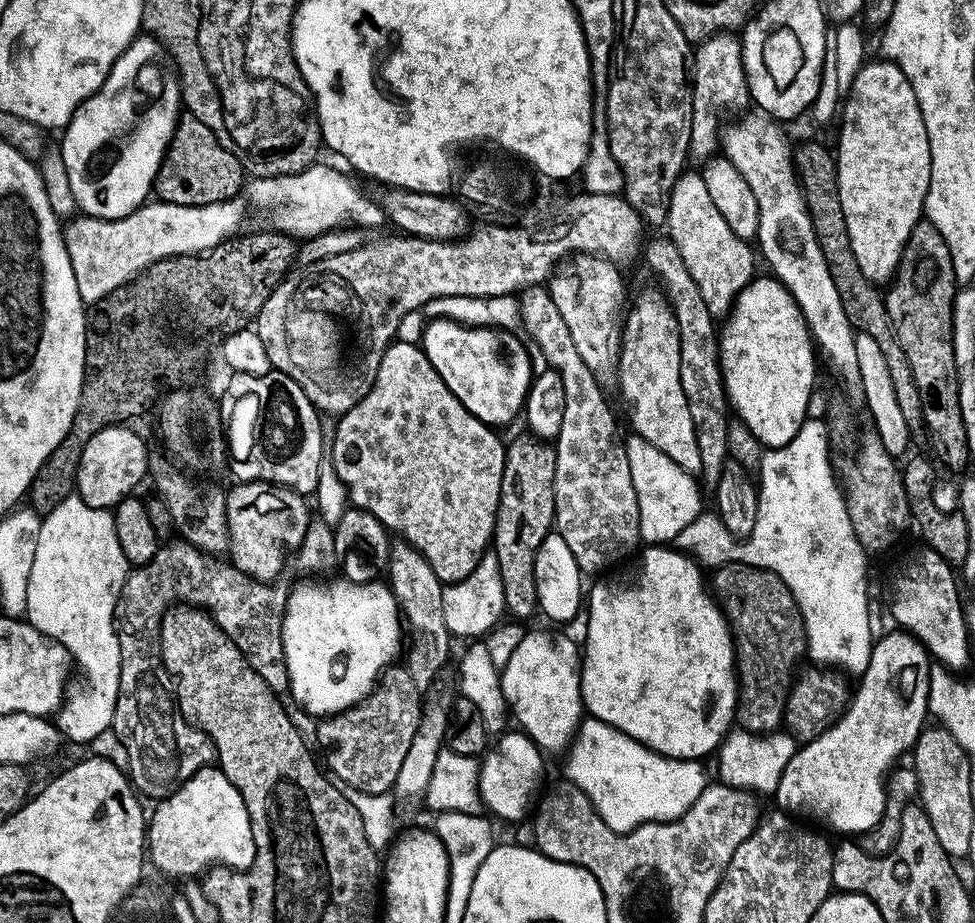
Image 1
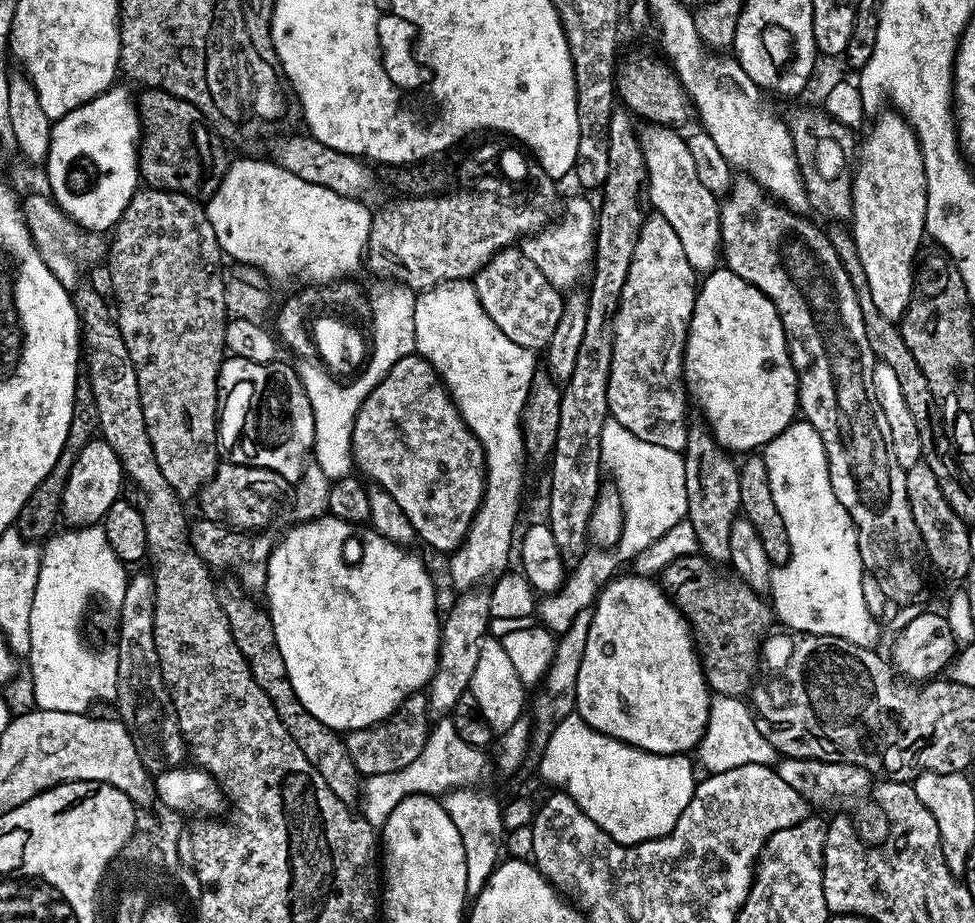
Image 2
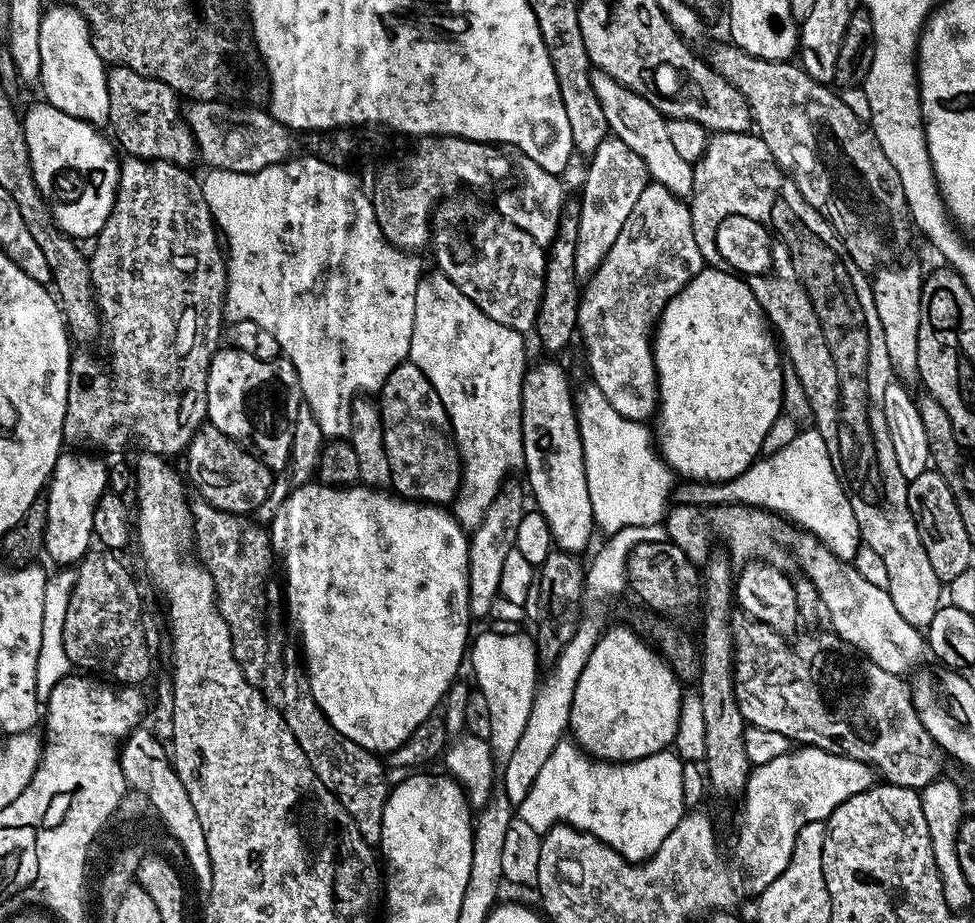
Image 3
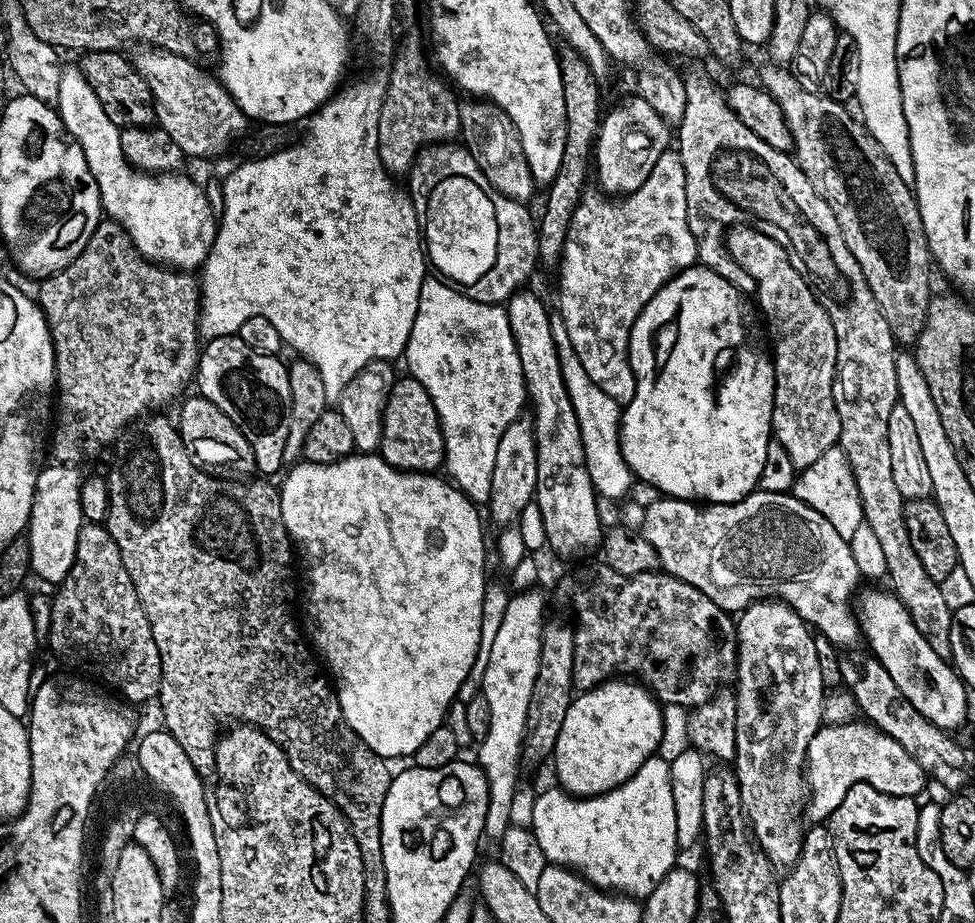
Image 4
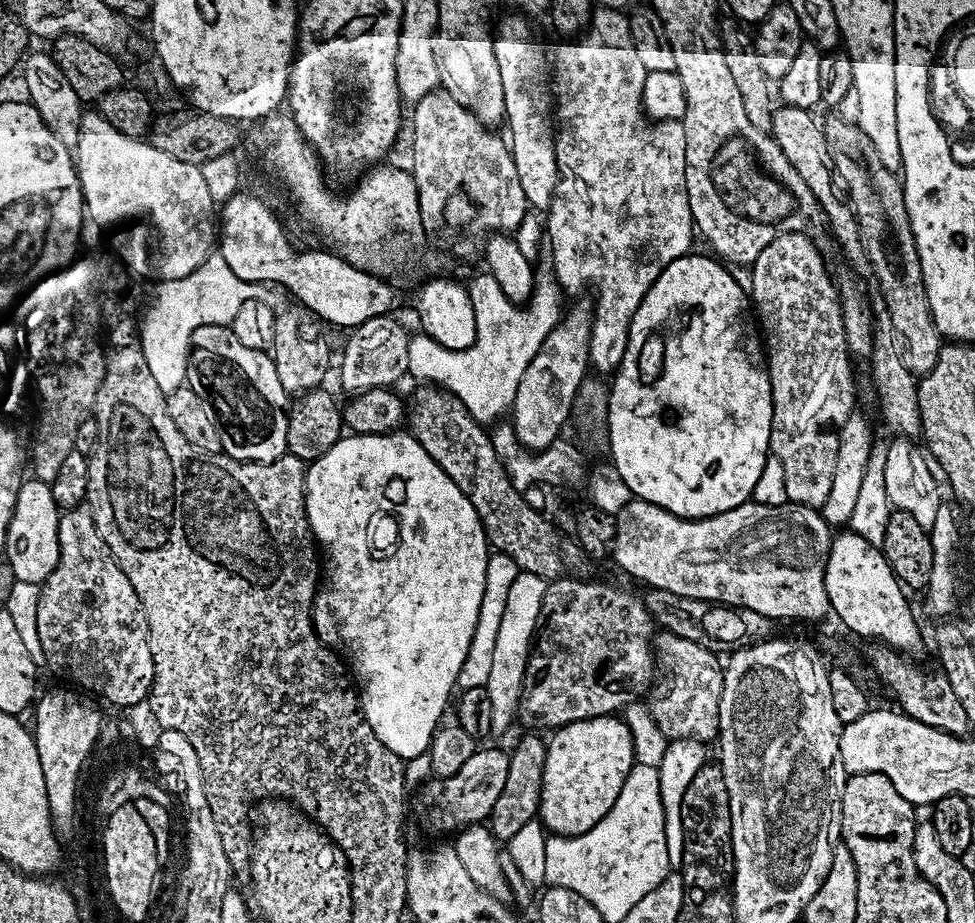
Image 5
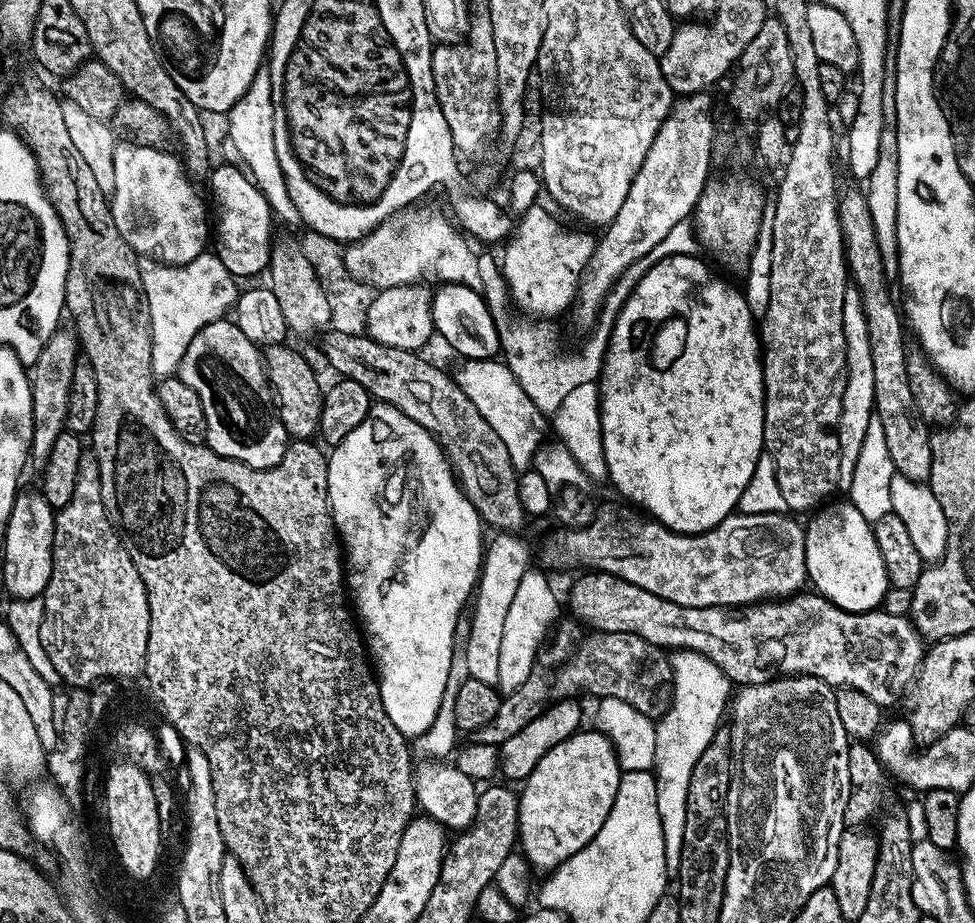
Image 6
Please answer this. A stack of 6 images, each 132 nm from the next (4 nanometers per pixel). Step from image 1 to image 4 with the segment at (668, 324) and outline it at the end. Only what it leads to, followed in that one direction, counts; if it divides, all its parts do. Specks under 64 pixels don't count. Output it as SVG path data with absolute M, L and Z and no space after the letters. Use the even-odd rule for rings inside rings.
M665 150L658 158L654 170L650 170L650 178L646 178L646 182L642 182L642 186L638 186L638 190L629 192L623 198L615 200L599 191L596 192L589 191L585 194L570 220L570 230L566 234L566 242L558 265L558 273L560 272L558 310L562 314L563 321L566 322L566 334L570 334L570 342L573 344L575 352L578 353L578 359L581 360L586 374L590 374L590 382L594 382L594 386L598 386L598 390L602 390L602 394L610 394L610 398L614 398L616 404L623 406L632 401L636 389L636 379L628 364L628 343L634 322L638 318L638 314L642 314L646 302L650 302L650 298L654 298L654 294L658 294L658 290L667 280L672 279L681 270L693 267L697 263L696 239L689 228L689 219L686 216L686 170L682 166L679 151Z

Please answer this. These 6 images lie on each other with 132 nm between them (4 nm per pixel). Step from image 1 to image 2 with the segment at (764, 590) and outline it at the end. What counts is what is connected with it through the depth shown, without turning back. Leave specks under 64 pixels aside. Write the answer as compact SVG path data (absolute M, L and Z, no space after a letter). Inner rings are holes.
M703 554L695 555L677 555L659 572L658 583L666 595L672 599L672 604L683 614L692 629L692 638L696 641L709 689L718 696L747 697L757 683L758 673L762 668L762 649L773 631L773 605L761 593L751 588L745 580L741 580L739 576L713 564Z

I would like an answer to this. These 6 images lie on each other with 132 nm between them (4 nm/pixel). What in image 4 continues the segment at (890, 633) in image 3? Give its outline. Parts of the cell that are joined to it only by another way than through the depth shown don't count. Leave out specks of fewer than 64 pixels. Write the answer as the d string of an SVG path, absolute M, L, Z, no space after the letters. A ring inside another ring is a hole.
M757 490L733 504L705 503L703 506L690 500L656 499L660 500L654 501L644 512L642 534L646 538L646 542L650 542L650 546L654 546L660 559L660 568L664 572L702 590L702 594L706 594L706 598L710 598L725 613L736 614L755 601L775 598L781 604L789 604L808 625L815 629L819 635L828 638L829 642L834 644L837 649L848 650L852 648L851 644L861 643L862 633L857 613L854 611L854 597L857 595L856 583L861 583L862 577L858 566L854 566L854 554L850 554L848 540L842 538L842 534L838 534L838 530L834 530L834 526L830 526L830 522L826 522L826 518L822 518L822 514L818 514L818 510L806 506L806 502L799 500L792 492L761 492Z

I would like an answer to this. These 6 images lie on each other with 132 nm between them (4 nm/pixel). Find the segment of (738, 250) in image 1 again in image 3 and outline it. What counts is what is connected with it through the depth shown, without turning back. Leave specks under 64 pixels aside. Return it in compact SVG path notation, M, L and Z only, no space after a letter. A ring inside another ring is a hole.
M593 71L592 81L594 82L594 94L598 94L598 102L602 102L602 110L606 113L609 133L622 142L626 142L626 146L630 146L630 150L634 150L634 154L642 158L649 177L655 183L666 186L666 190L670 190L678 197L691 197L692 164L686 162L686 158L681 158L674 151L674 146L670 142L670 133L666 130L668 125L666 117L657 108L650 106L646 98L634 94L634 90L610 78L610 74Z

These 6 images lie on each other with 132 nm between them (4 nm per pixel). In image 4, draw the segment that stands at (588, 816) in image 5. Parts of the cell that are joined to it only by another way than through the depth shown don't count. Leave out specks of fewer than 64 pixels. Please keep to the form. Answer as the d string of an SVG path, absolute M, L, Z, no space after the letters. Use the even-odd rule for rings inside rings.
M628 678L605 680L579 695L566 710L554 761L559 787L577 798L587 798L625 784L647 760L657 755L664 713L660 701L645 685Z

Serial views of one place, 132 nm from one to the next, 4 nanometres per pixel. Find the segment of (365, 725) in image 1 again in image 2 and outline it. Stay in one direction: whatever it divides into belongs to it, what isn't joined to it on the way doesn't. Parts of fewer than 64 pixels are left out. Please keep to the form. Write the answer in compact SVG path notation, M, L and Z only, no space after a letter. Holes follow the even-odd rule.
M419 692L408 696L400 704L396 714L389 717L385 723L347 733L345 735L347 753L350 754L355 768L366 778L372 775L394 773L406 768L425 748L430 731L428 719L430 719L430 713L427 695Z

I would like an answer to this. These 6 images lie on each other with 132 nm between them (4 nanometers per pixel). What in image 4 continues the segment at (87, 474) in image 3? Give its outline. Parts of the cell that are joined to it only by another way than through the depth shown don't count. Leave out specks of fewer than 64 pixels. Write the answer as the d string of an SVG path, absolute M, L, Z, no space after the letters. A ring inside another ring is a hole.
M55 462L49 465L49 468L41 467L36 473L36 489L26 539L30 546L31 575L45 580L51 586L58 586L66 578L66 574L70 574L70 566L74 566L78 534L86 521L80 505L81 469L71 464Z

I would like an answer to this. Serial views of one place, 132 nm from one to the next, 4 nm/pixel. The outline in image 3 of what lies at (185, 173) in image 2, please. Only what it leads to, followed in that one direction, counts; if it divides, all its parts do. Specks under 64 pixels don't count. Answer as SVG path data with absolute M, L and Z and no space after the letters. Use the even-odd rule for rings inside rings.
M117 64L107 69L106 90L110 94L110 114L108 124L116 131L115 139L120 139L119 147L125 148L128 156L137 156L143 160L165 160L171 164L177 164L186 169L197 163L198 153L196 150L196 139L190 130L185 113L182 111L181 97L166 82L158 82L154 78L146 78L126 66Z

